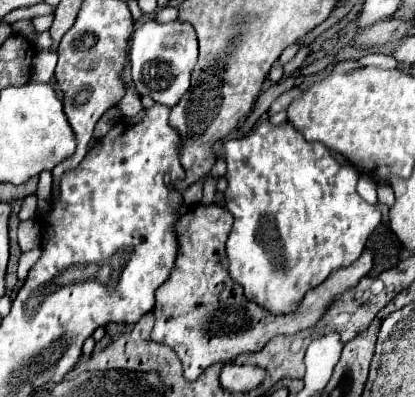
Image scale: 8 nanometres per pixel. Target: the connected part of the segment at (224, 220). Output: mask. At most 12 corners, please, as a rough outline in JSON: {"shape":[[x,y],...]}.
{"shape":[[196,205],[174,225],[152,339],[194,381],[208,365],[312,327],[372,267],[338,269],[292,313],[228,277],[232,215]]}

